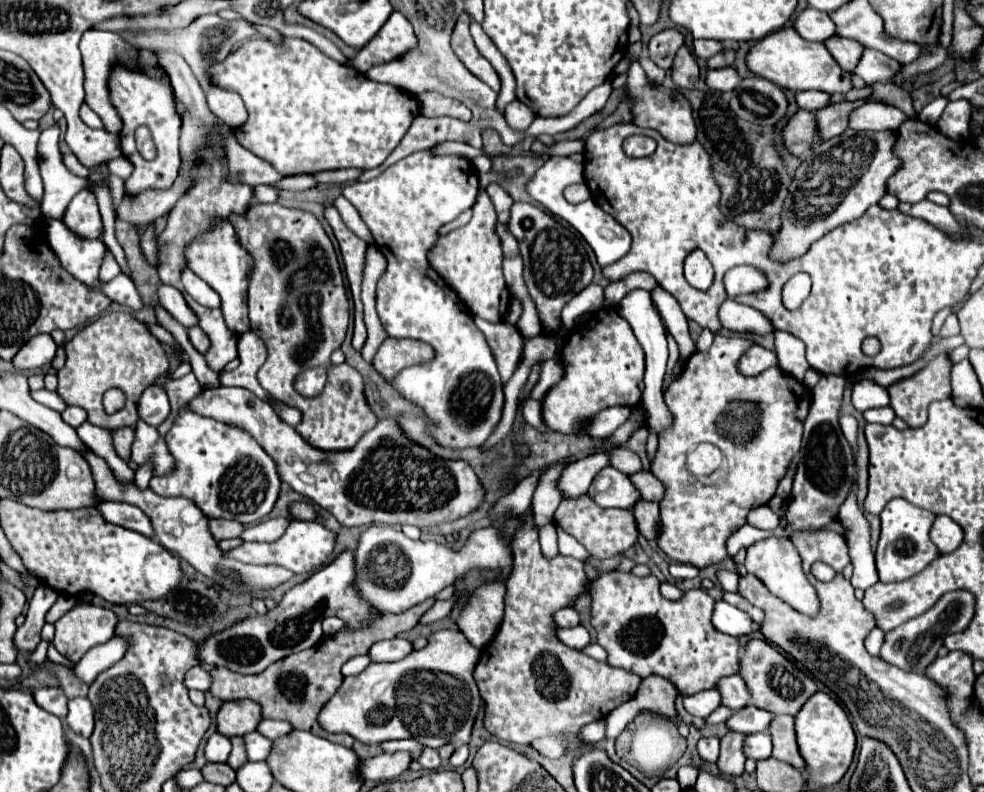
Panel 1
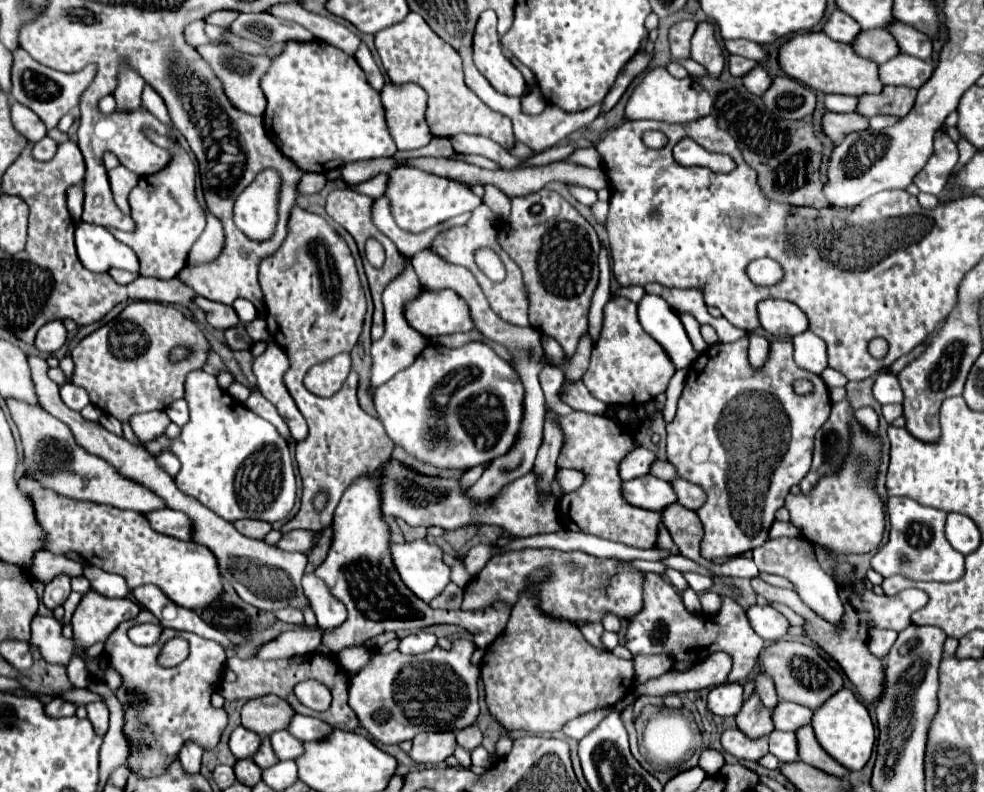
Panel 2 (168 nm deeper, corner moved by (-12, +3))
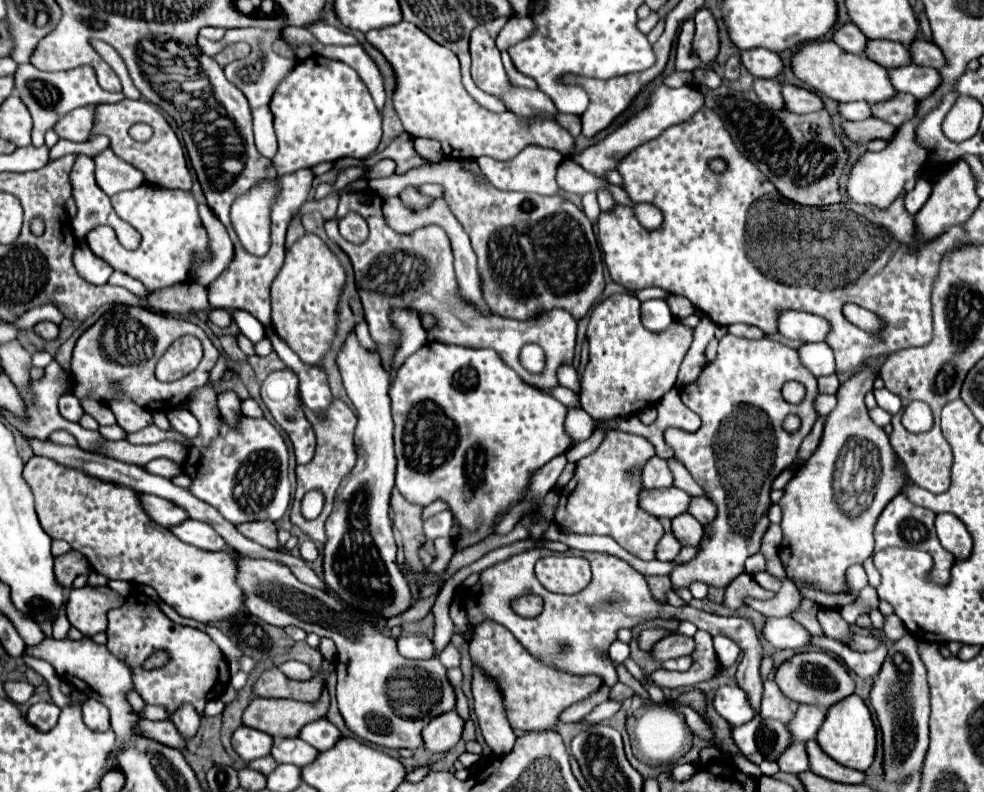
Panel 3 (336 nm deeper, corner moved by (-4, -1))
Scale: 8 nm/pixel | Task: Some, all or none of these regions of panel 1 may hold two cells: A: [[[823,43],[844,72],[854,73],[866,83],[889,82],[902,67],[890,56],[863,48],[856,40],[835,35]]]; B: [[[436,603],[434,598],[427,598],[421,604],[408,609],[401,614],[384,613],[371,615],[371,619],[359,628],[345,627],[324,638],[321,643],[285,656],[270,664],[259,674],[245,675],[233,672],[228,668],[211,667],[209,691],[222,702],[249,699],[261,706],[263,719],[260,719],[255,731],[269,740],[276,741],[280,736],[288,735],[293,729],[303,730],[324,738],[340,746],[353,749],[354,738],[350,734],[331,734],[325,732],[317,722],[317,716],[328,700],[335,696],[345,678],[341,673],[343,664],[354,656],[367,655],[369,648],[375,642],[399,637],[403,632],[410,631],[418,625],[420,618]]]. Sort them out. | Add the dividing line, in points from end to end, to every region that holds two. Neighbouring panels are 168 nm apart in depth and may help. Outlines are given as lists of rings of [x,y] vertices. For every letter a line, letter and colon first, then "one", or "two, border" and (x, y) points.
A: two, border (865, 48), (852, 70), (853, 72)
B: two, border (263, 719), (285, 720), (293, 728)

